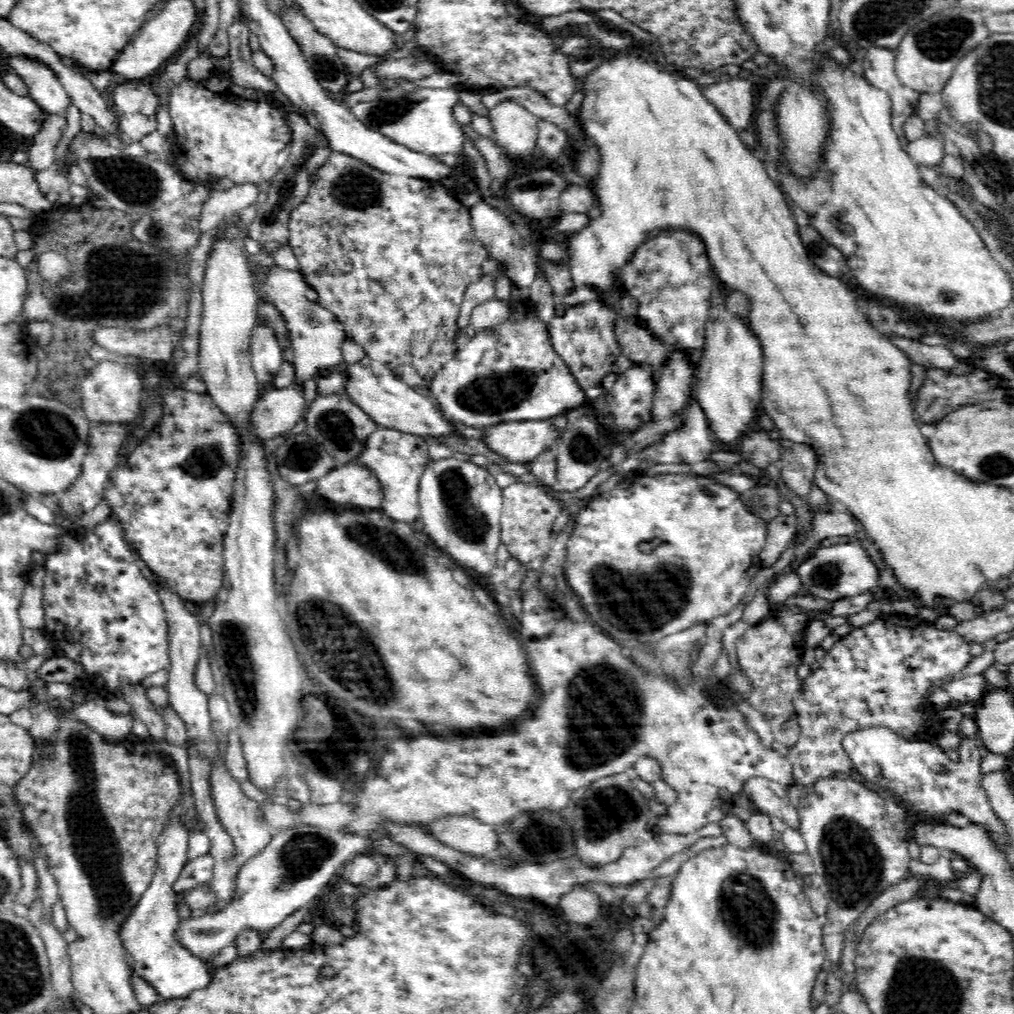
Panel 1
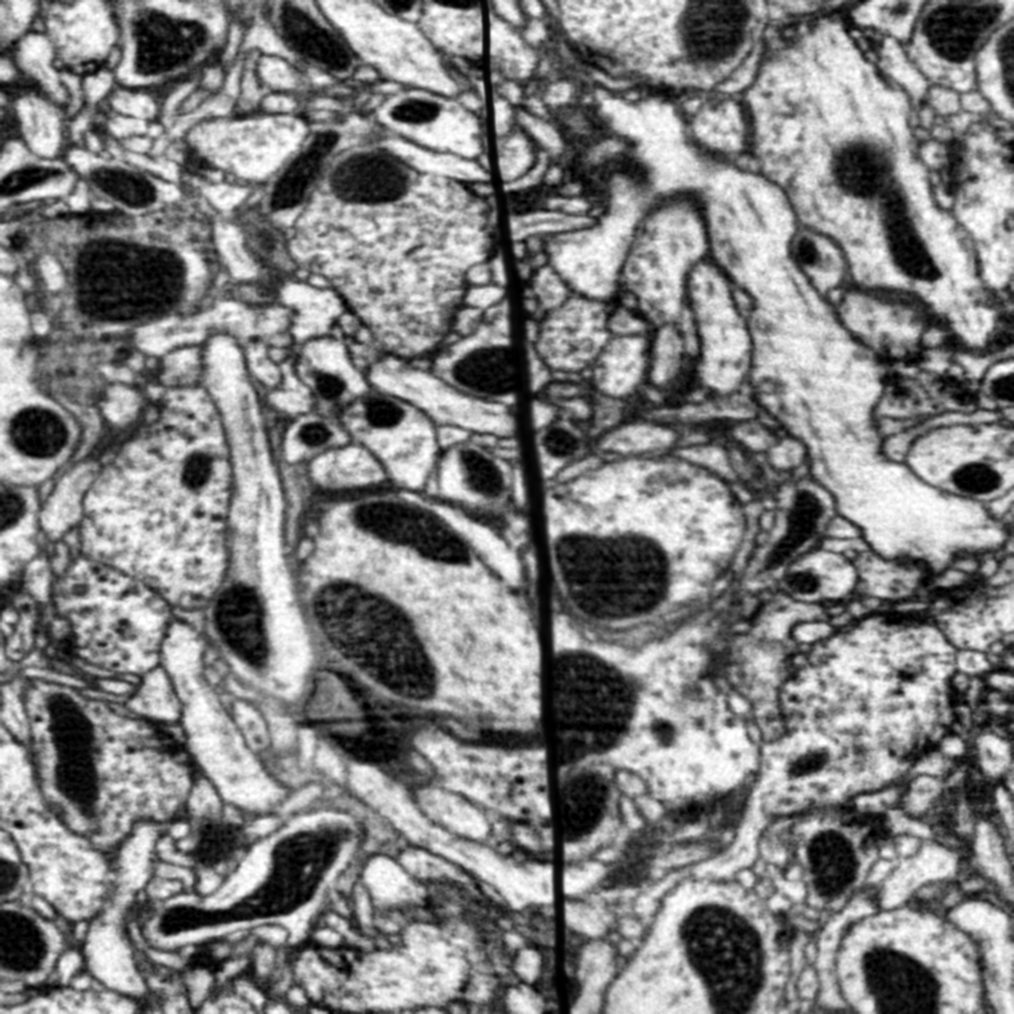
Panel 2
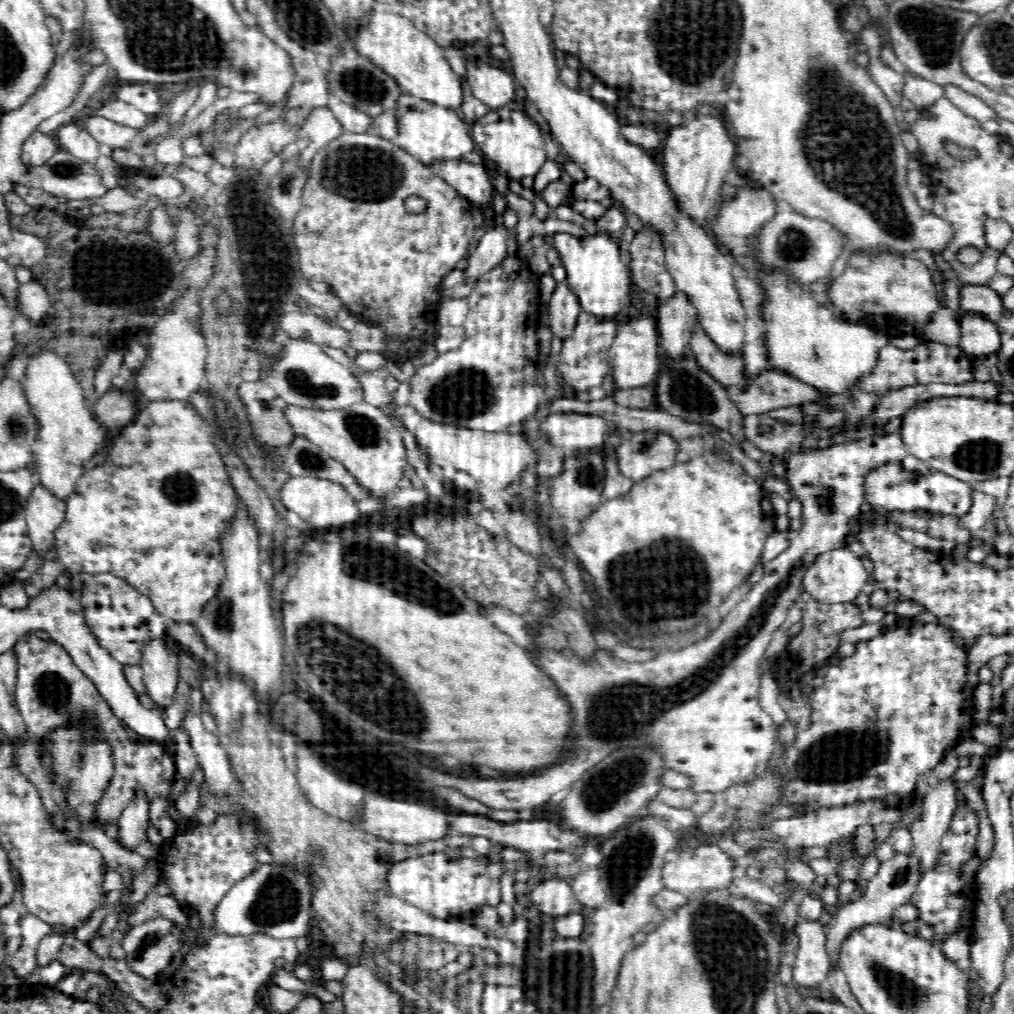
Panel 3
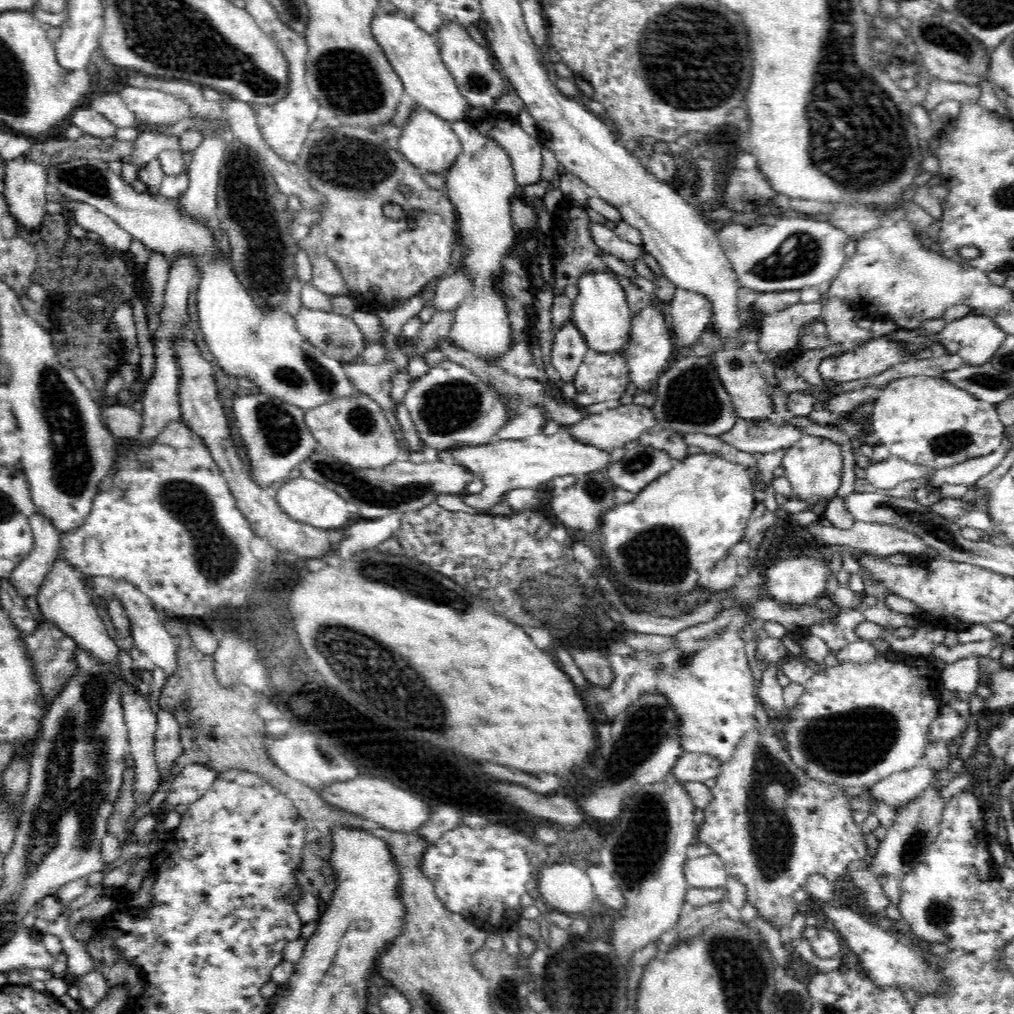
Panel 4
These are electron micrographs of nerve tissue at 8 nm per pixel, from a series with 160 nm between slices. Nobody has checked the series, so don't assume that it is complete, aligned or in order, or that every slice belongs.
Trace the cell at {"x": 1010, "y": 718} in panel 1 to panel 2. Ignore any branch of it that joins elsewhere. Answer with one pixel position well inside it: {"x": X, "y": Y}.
{"x": 995, "y": 755}

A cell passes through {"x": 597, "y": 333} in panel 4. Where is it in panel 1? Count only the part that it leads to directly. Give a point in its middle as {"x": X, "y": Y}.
{"x": 665, "y": 158}

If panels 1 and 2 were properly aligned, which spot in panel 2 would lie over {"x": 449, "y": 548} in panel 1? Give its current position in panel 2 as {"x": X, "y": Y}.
{"x": 466, "y": 518}

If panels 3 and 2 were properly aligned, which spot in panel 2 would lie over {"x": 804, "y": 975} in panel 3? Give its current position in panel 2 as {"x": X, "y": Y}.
{"x": 798, "y": 980}

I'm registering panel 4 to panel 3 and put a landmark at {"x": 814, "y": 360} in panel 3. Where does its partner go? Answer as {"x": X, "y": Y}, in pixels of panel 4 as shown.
{"x": 811, "y": 361}

